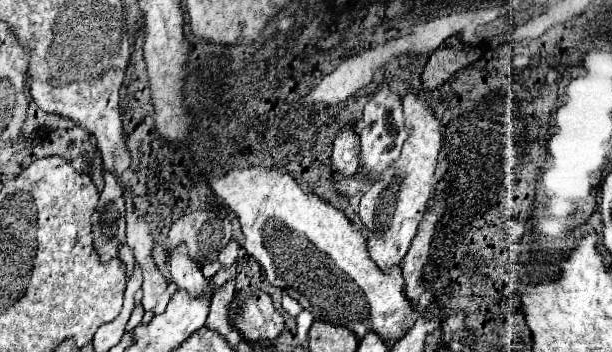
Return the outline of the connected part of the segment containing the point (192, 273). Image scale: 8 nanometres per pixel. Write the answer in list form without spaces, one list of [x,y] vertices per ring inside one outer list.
[[[179,248],[179,252],[169,258],[169,270],[173,284],[177,288],[191,292],[191,296],[199,296],[199,292],[207,292],[207,280],[197,268],[197,264],[191,258],[187,258],[185,248]]]

